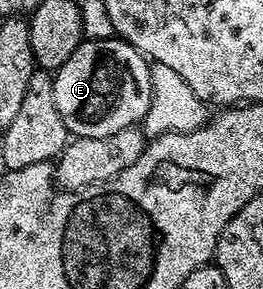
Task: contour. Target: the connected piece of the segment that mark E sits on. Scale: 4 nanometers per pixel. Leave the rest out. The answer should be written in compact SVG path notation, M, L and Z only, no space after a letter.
M83 39L76 50L72 50L72 58L68 58L68 62L53 73L56 110L60 110L60 118L64 118L67 133L74 138L108 138L108 134L141 125L152 102L150 66L151 61L126 40Z

